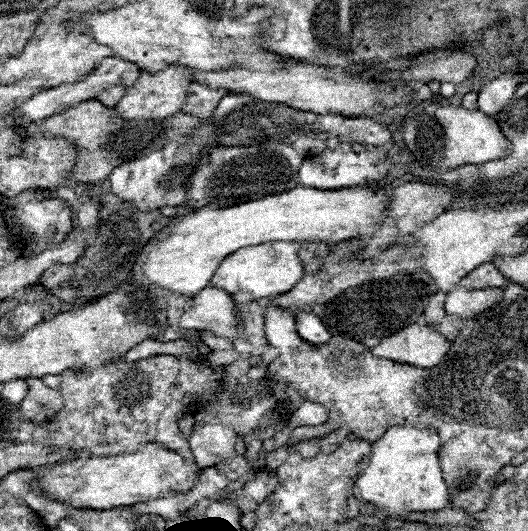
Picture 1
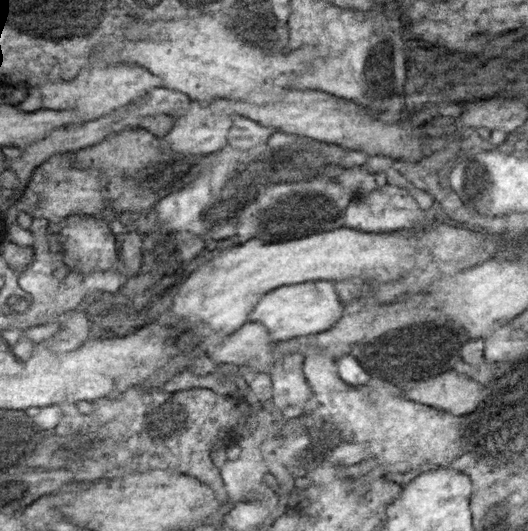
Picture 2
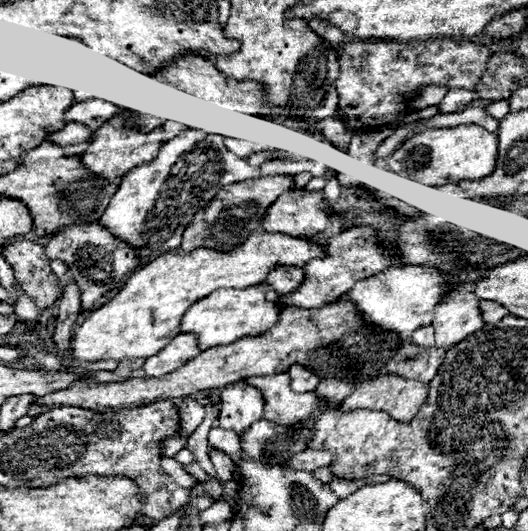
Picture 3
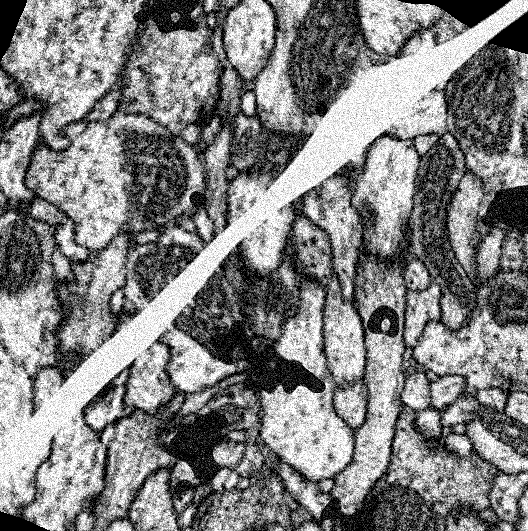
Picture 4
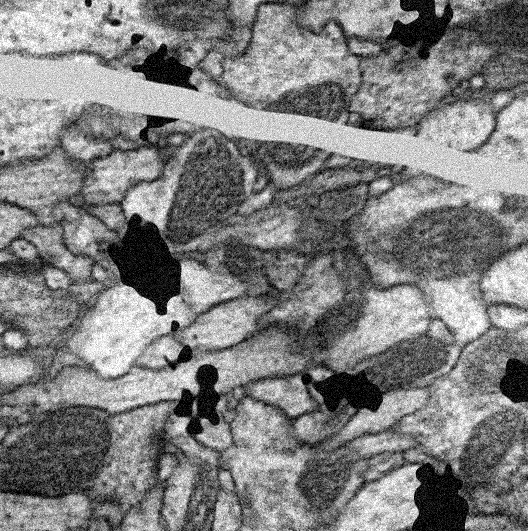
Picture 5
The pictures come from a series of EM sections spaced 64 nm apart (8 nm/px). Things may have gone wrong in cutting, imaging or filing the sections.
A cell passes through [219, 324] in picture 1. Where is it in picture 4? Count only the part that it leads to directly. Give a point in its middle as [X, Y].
[352, 402]

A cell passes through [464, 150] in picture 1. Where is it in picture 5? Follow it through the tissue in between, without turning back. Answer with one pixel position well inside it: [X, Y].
[462, 126]

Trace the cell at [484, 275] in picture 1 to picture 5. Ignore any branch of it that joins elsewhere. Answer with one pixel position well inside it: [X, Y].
[509, 318]

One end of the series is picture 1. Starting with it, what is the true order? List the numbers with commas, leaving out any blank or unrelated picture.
1, 2, 3, 4, 5

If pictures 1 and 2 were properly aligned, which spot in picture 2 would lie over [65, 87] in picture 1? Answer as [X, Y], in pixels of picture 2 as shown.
[116, 116]

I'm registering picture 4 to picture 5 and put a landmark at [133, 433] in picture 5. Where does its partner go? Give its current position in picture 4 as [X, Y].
[412, 463]

